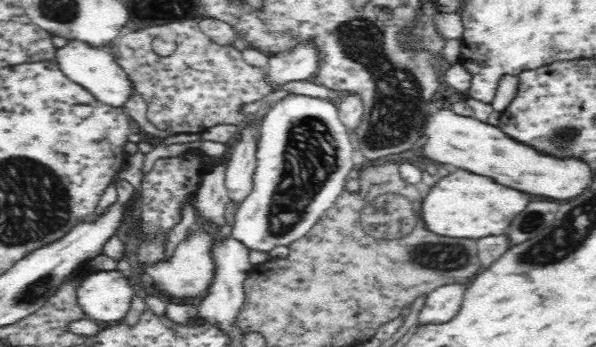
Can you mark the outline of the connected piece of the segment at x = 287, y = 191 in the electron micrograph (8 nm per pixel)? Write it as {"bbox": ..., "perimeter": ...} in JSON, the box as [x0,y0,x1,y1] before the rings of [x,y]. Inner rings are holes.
{"bbox":[226,95,354,253],"perimeter":[[[287,95],[274,102],[258,124],[256,143],[252,190],[237,207],[233,225],[226,234],[251,250],[269,253],[271,249],[287,246],[291,239],[305,235],[313,223],[334,205],[335,199],[344,192],[347,175],[353,169],[351,155],[354,147],[335,105],[329,100],[307,95]]]}

